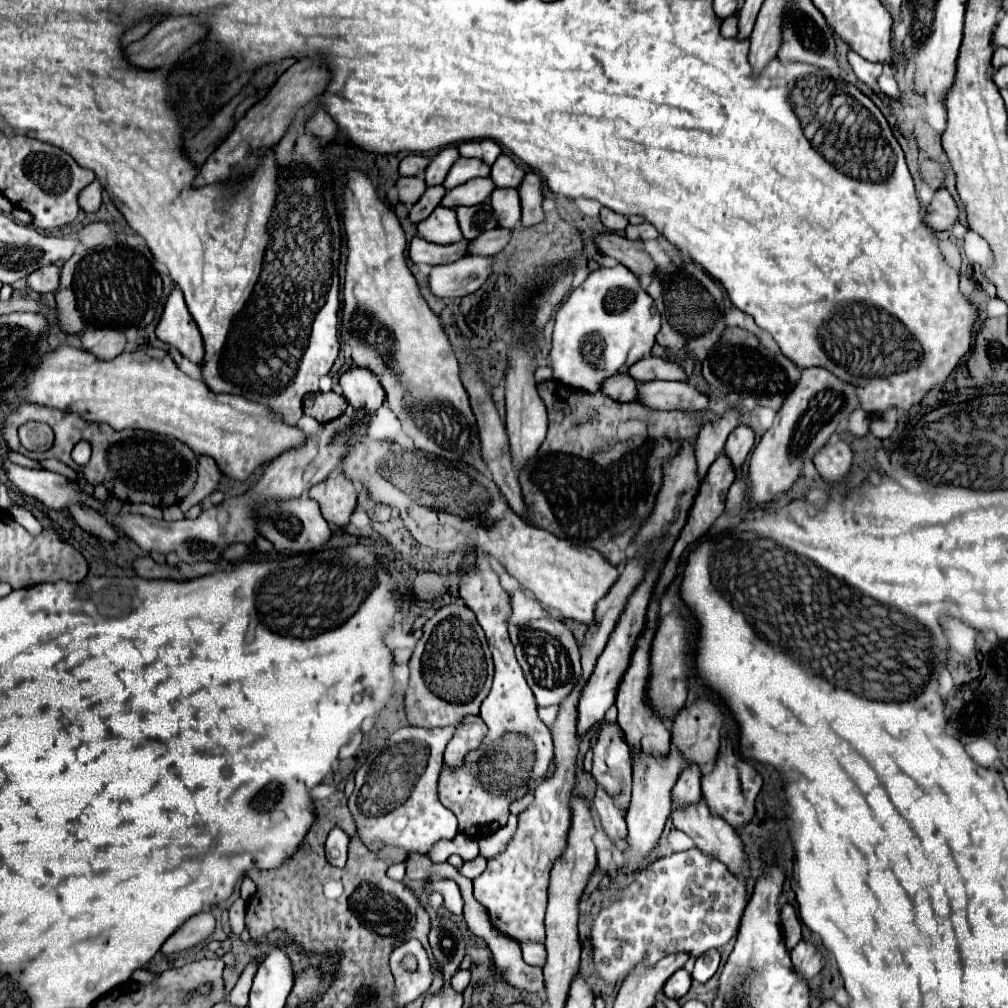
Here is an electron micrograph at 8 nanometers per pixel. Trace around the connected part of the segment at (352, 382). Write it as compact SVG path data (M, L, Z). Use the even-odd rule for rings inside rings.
M353 369L341 375L339 385L343 389L343 397L355 409L367 409L369 413L377 411L385 399L385 391L379 379L369 369Z

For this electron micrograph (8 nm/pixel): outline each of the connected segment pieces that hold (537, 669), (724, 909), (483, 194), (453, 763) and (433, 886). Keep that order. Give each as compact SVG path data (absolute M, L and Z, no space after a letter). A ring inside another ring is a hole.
M517 591L515 595L511 595L511 607L513 611L509 617L509 635L511 643L515 645L517 661L525 671L531 691L535 693L535 703L537 707L559 705L579 683L581 657L577 641L557 617L553 617L539 601L527 597L525 591Z
M693 847L693 849L689 849L689 851L673 853L673 855L669 855L669 857L663 857L663 859L657 859L657 861L649 863L645 869L641 869L641 871L637 871L637 873L633 875L633 881L631 881L625 889L617 891L615 895L611 895L609 899L603 901L601 913L597 915L597 919L595 919L595 923L593 923L593 933L591 933L591 937L593 937L593 959L595 959L595 963L597 963L597 971L599 971L601 979L603 979L605 983L619 983L619 981L623 981L623 979L627 977L627 973L629 973L637 963L641 963L641 961L643 961L643 963L649 963L649 965L655 965L655 963L657 963L663 955L667 955L667 953L687 951L687 953L691 953L693 957L699 957L699 955L703 955L705 951L709 951L709 949L713 949L713 947L723 947L723 945L737 933L737 929L739 929L739 923L741 923L745 905L747 905L747 889L749 889L749 887L747 887L747 879L745 879L745 877L735 877L735 875L731 875L731 873L727 871L727 867L725 867L721 861L717 861L717 859L713 859L713 857L705 855L705 853L701 853L697 847Z
M477 177L473 181L467 181L443 197L441 205L445 207L459 207L459 205L477 205L483 203L495 189L495 183L491 183L491 177Z
M467 716L463 723L459 723L453 739L449 741L444 752L444 763L449 769L459 769L465 761L465 755L482 746L488 731L480 716Z
M441 879L441 881L429 881L425 885L425 891L427 893L433 893L433 891L439 891L445 899L445 907L455 913L455 915L461 915L463 913L463 899L461 899L461 891L457 887L455 881L449 881L449 879Z

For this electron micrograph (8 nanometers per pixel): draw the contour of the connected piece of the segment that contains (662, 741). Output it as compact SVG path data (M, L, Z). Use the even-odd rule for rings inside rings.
M653 599L649 609L647 609L649 627L645 629L645 633L641 635L641 639L639 639L635 651L633 651L631 665L629 665L629 669L627 669L619 689L617 689L617 699L615 699L615 705L619 709L617 721L619 721L619 727L625 735L627 745L635 745L635 749L643 749L643 753L655 753L655 757L667 753L667 749L671 747L669 723L661 721L651 711L651 707L647 705L647 699L645 699L645 689L647 689L647 679L649 679L649 649L651 649L651 639L653 639L655 629L657 629L657 613L659 613L659 603L657 603L657 599Z

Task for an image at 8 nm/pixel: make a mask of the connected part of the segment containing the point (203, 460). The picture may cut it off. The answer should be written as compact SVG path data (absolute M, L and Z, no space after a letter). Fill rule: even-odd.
M199 455L199 479L197 479L197 487L195 487L195 491L193 491L189 497L185 497L185 499L179 503L181 511L187 513L193 505L197 505L197 503L203 501L205 497L209 497L209 495L217 489L219 481L221 481L221 475L223 475L223 473L219 471L217 463L215 463L211 457Z

